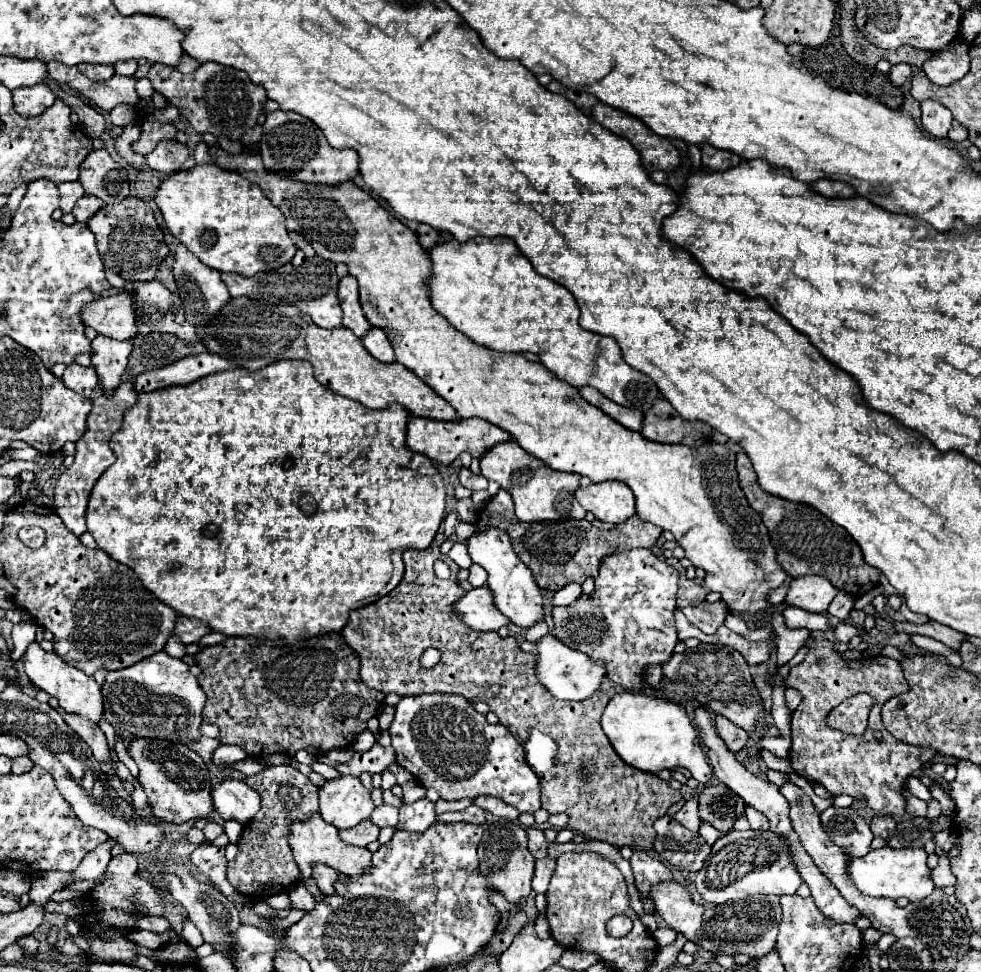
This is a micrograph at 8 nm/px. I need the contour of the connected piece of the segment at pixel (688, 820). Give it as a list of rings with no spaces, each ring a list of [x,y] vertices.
[[[691,797],[677,813],[675,813],[675,819],[685,825],[687,829],[693,829],[697,831],[699,825],[701,825],[701,819],[699,819],[699,807],[697,807],[697,797]]]

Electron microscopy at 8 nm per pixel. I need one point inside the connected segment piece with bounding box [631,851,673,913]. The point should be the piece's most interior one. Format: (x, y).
(648, 871)

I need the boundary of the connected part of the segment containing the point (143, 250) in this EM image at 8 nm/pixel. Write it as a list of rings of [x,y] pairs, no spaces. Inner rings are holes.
[[[127,197],[117,205],[105,205],[91,219],[93,221],[87,223],[87,227],[91,227],[97,237],[97,249],[107,269],[125,281],[151,281],[155,277],[161,261],[169,255],[169,247],[147,203],[139,197]]]

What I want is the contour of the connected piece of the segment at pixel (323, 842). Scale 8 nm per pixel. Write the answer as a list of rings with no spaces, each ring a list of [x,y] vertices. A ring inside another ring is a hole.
[[[315,813],[313,817],[309,817],[307,821],[295,821],[295,825],[291,825],[291,837],[289,837],[289,845],[293,849],[295,855],[295,863],[301,869],[301,880],[306,881],[311,877],[311,867],[315,863],[325,863],[333,869],[337,869],[343,875],[367,875],[371,871],[371,851],[365,847],[355,847],[355,845],[347,845],[339,839],[339,831],[325,823],[321,819],[319,813]]]

